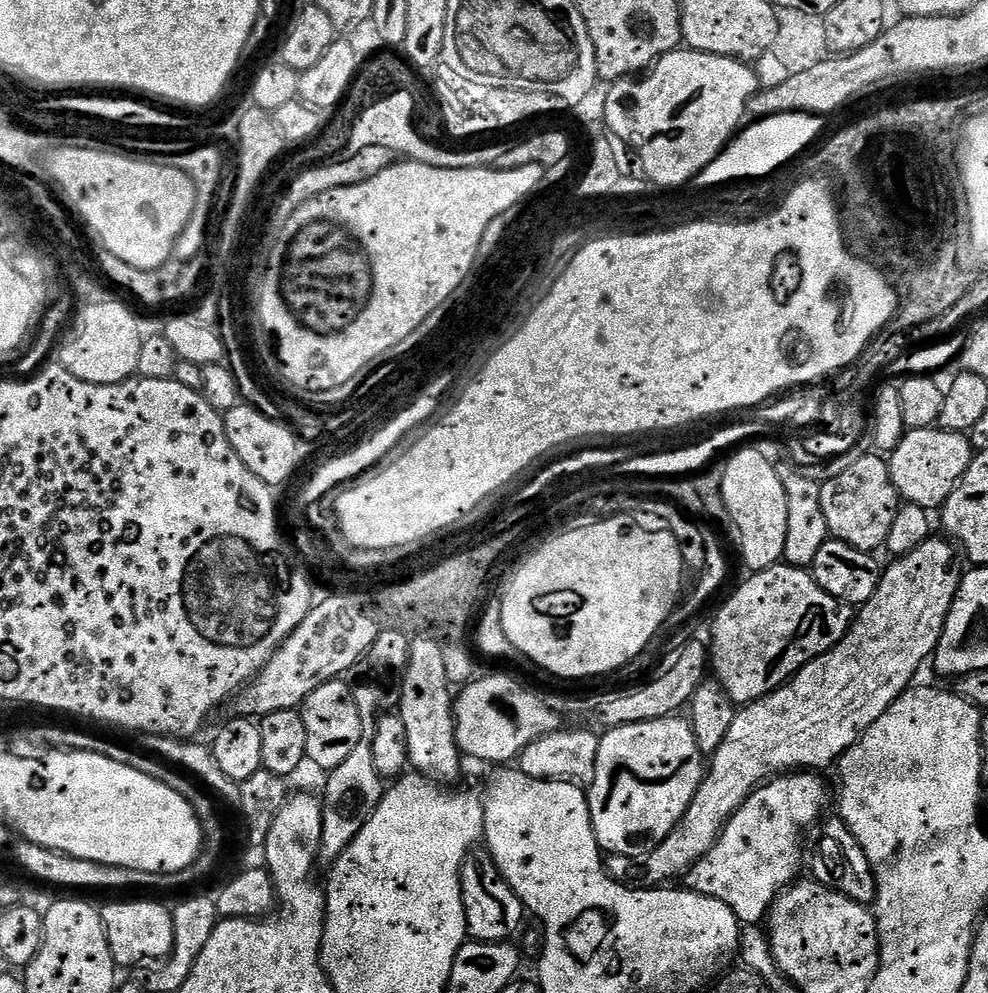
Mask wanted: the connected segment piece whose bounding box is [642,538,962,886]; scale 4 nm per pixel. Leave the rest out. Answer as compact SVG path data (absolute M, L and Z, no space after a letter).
M930 538L926 542L922 542L922 546L918 546L916 550L910 550L905 556L897 556L891 562L892 565L885 567L880 573L880 581L878 582L878 590L874 590L874 594L870 594L870 598L864 604L859 605L858 611L855 613L852 625L848 627L848 632L842 638L842 642L838 642L830 650L826 650L826 654L822 654L818 658L814 658L805 668L800 669L795 676L786 684L775 688L768 696L763 696L761 700L755 700L752 704L745 704L739 709L734 718L734 722L730 725L730 730L726 730L726 738L722 738L722 746L718 746L716 752L711 753L710 763L706 768L704 781L700 783L698 794L694 794L694 798L690 802L690 806L686 810L683 820L675 830L666 837L666 839L655 848L653 852L648 853L643 857L644 876L649 885L660 886L665 882L672 882L675 876L683 877L691 868L703 858L708 851L714 846L716 839L720 837L720 832L728 824L729 818L742 806L742 802L746 802L746 798L761 784L765 783L769 778L795 772L797 770L824 770L820 768L828 768L837 763L840 757L848 748L854 747L860 735L865 732L870 725L878 722L878 718L882 718L882 714L886 714L886 710L894 703L899 696L907 692L912 680L916 676L916 671L931 657L939 644L939 639L942 638L943 627L946 626L947 614L951 609L951 604L955 600L955 594L959 590L960 579L962 577L962 569L956 561L957 549L954 547L953 541L948 538L944 540L936 540Z

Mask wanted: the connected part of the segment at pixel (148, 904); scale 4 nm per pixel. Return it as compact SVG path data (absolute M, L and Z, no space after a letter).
M128 900L125 904L103 905L100 917L106 930L110 954L121 969L136 970L149 962L163 961L172 953L174 922L169 905L155 904L152 900Z

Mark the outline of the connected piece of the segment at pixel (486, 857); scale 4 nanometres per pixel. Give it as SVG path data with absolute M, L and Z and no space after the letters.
M477 846L468 852L460 867L460 885L469 937L482 942L511 941L526 917L526 909L501 877L492 855L485 847Z

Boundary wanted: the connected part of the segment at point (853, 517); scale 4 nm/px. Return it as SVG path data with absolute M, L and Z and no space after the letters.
M873 454L858 458L838 478L830 478L820 486L822 510L826 513L826 526L835 539L846 542L863 552L875 553L888 542L890 526L901 506L900 495L890 478L888 461L883 455Z

